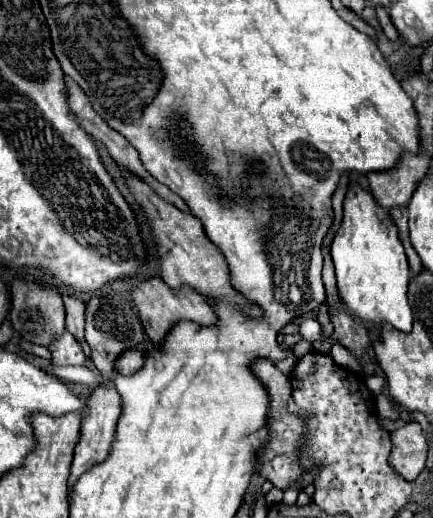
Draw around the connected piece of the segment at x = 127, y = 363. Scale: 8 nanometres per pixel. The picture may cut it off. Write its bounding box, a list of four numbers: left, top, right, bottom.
[114,348,146,376]

